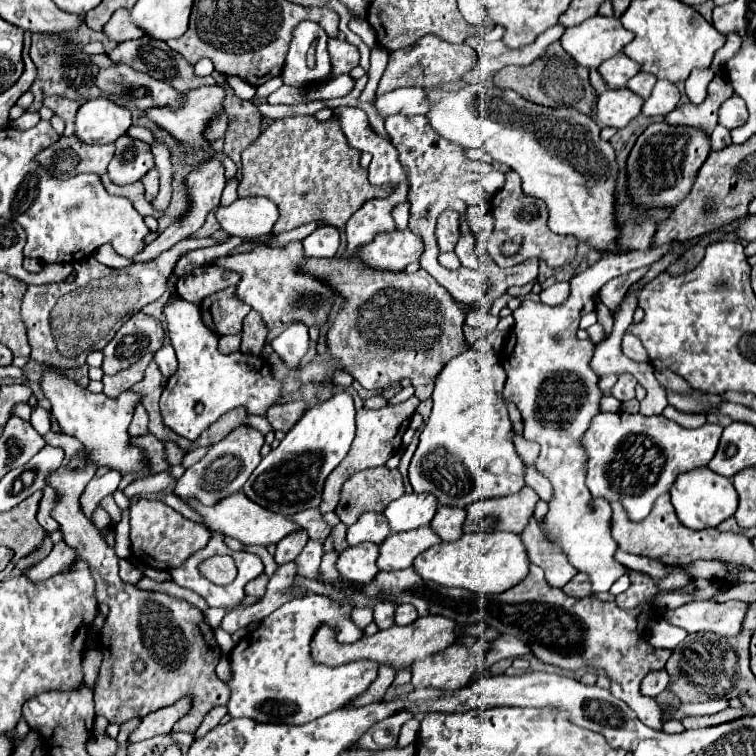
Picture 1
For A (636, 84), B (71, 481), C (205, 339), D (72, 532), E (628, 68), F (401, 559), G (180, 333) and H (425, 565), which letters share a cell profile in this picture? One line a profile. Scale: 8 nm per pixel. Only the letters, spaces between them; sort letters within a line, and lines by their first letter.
A
B D
C G
E
F
H

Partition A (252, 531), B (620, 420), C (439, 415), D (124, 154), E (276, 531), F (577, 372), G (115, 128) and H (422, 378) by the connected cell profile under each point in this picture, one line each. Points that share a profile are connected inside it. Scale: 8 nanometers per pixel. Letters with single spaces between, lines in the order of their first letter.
A E
B
C
D
F
G
H

